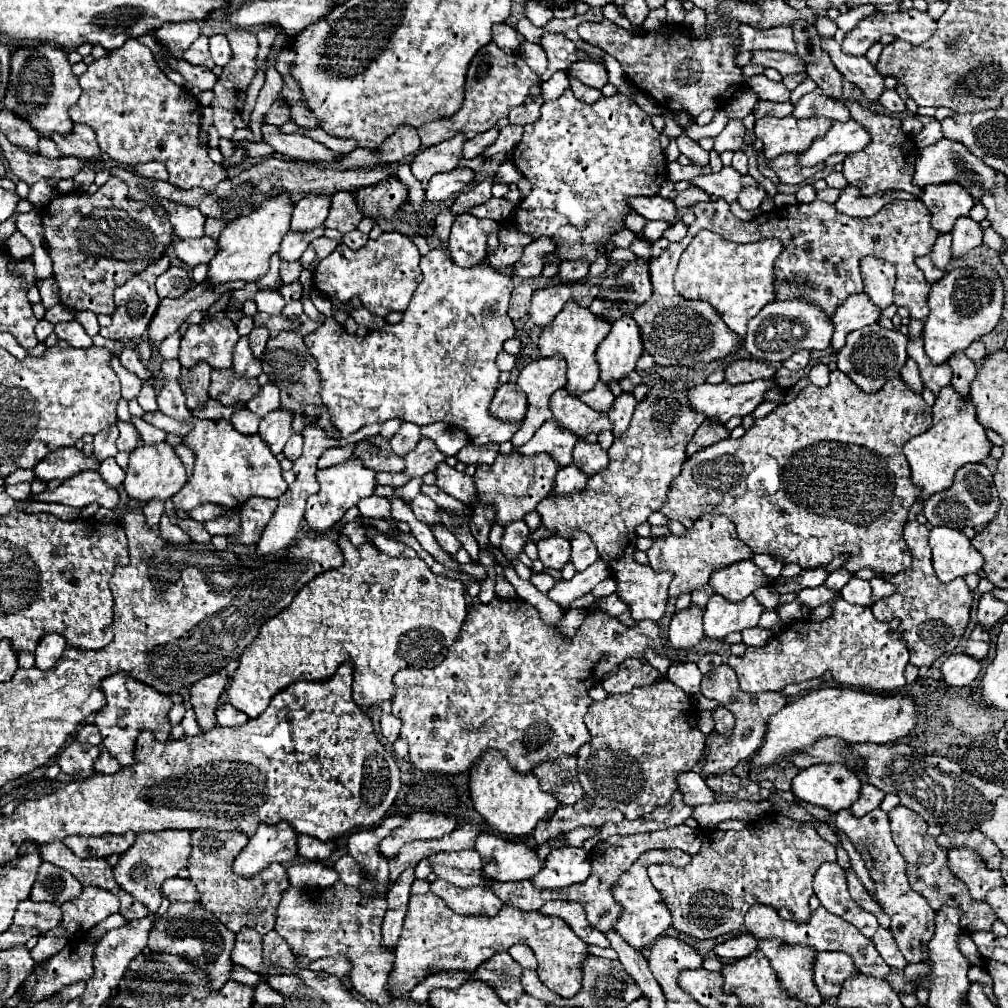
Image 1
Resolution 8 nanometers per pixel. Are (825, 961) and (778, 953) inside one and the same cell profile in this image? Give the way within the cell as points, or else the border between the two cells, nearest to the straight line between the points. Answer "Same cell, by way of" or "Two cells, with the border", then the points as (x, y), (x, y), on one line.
Two cells, with the border (816, 952), (813, 969), (814, 982), (816, 983), (818, 990), (820, 991), (821, 997), (823, 997)

